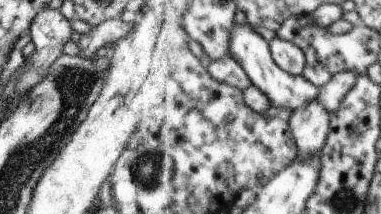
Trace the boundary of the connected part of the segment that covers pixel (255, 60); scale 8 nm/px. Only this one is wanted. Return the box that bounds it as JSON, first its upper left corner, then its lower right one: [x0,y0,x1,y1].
[231,23,322,112]

